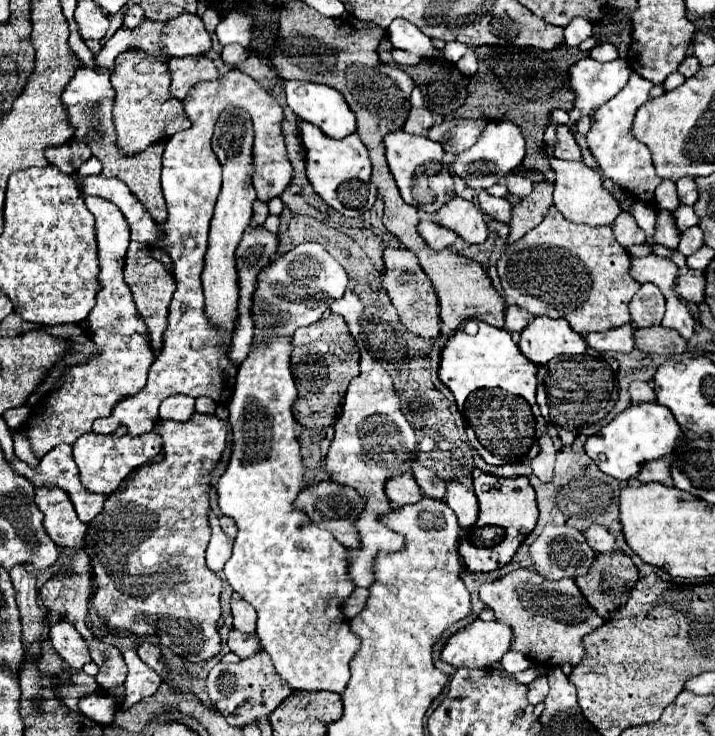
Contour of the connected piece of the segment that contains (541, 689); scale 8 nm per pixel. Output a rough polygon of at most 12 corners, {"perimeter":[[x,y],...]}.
{"perimeter":[[545,676],[529,686],[529,702],[537,706],[549,692]]}

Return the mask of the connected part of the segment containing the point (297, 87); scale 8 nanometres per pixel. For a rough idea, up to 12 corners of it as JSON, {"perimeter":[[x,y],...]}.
{"perimeter":[[285,82],[287,106],[329,138],[357,132],[341,92]]}

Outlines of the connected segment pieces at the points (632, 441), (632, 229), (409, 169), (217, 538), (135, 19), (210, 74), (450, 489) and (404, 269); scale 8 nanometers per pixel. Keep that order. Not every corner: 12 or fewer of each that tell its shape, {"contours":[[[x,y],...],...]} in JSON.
{"contours":[[[657,402],[627,408],[585,452],[631,480],[669,456],[683,432]],[[629,212],[611,222],[623,248],[647,242]],[[403,130],[385,136],[391,174],[407,204],[417,168],[441,162],[443,146]],[[209,514],[213,530],[207,548],[207,566],[219,574],[231,558],[231,540],[219,518]],[[131,8],[125,28],[135,30],[145,20],[143,8]],[[171,58],[171,94],[185,100],[203,80],[217,80],[211,58]],[[447,482],[445,502],[461,528],[475,526],[479,504],[473,490]],[[387,248],[383,286],[415,336],[441,332],[429,276],[407,248]]]}

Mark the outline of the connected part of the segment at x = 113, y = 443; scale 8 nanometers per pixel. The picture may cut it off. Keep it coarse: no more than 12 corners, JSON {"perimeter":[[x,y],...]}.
{"perimeter":[[159,434],[75,442],[83,487],[109,495],[161,450]]}

